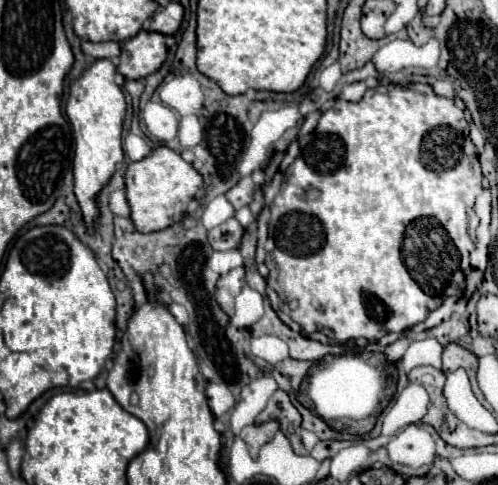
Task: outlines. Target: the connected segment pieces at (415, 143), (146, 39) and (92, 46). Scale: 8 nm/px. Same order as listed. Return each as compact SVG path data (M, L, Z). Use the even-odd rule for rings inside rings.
M394 82L370 88L360 102L348 102L336 98L332 108L322 112L316 130L306 140L300 140L300 156L286 170L280 194L270 204L272 218L268 226L270 232L266 240L266 252L268 252L268 266L278 278L268 282L282 300L280 310L286 312L294 322L298 322L304 328L304 332L320 330L330 334L338 342L356 340L360 336L380 340L388 332L402 332L418 322L424 322L434 308L438 308L448 296L458 294L460 286L464 284L466 272L470 268L470 252L474 250L474 242L468 234L468 212L472 210L474 200L480 192L482 192L482 170L478 150L470 140L470 128L464 118L464 112L454 104L452 98L438 96L430 84L402 86ZM308 186L320 190L320 196L316 200L310 202L302 200L302 192Z
M140 30L136 36L122 44L118 72L126 80L146 78L156 72L166 60L166 42L162 34Z
M82 42L82 52L96 60L96 58L116 58L120 54L118 42Z

